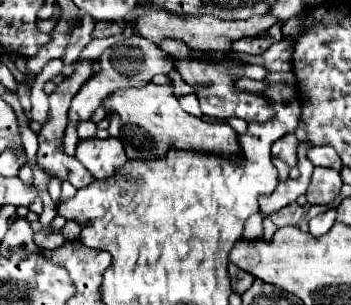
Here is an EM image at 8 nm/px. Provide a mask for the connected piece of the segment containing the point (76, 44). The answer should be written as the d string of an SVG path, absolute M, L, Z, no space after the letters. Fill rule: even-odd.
M84 18L82 24L74 28L72 38L70 38L68 46L66 46L66 52L62 56L62 62L64 64L74 64L78 60L82 48L92 40L92 30L94 30L94 24L92 24L90 18Z

